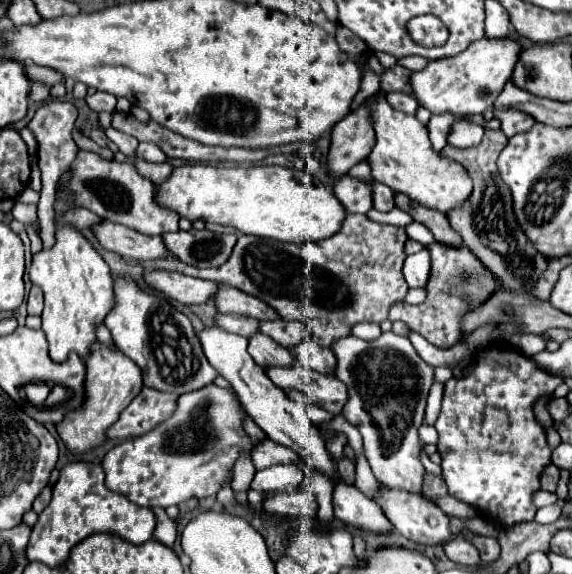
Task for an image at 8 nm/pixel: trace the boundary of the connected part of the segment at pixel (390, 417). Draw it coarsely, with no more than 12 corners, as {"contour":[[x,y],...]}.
{"contour":[[407,337],[333,343],[379,483],[421,493],[433,383]]}

